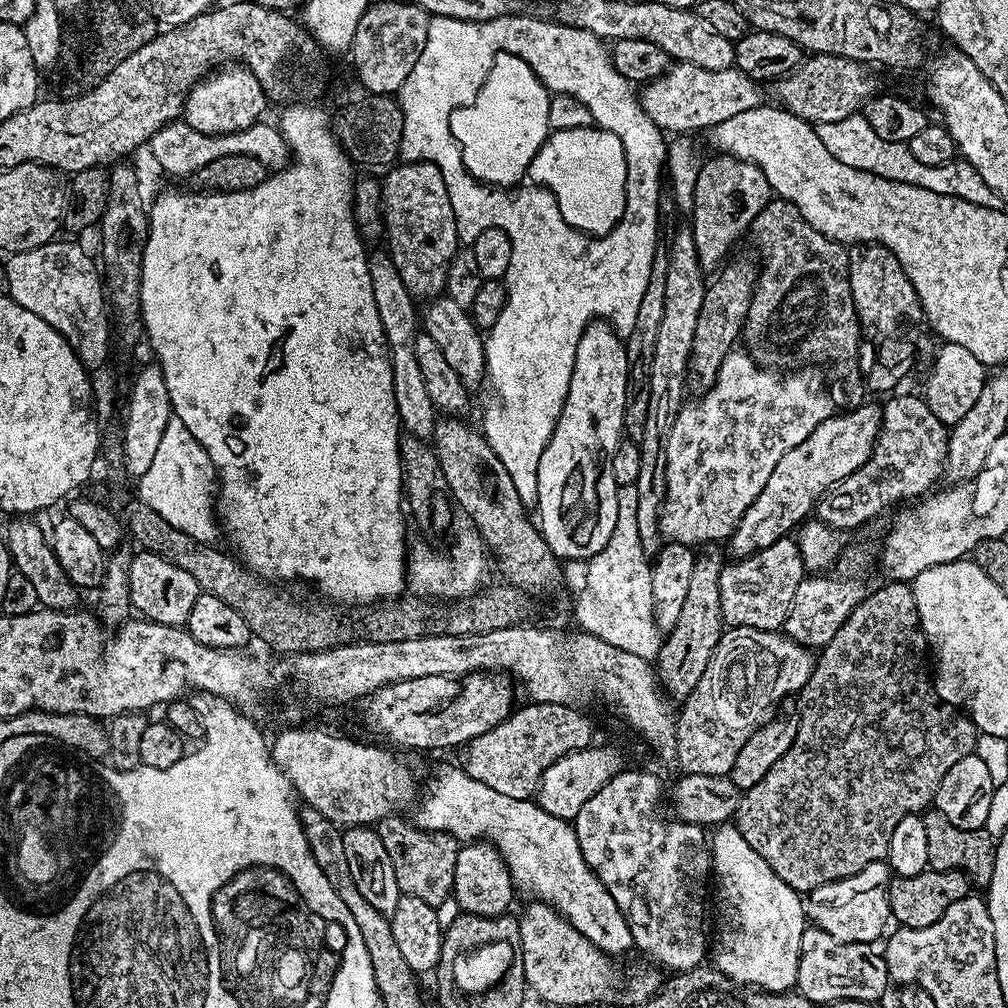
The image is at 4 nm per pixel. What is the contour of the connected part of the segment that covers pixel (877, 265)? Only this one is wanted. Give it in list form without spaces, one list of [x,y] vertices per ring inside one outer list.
[[[854,244],[848,248],[848,277],[850,290],[854,298],[856,313],[860,319],[860,331],[865,341],[872,340],[876,353],[872,356],[872,365],[866,368],[866,384],[869,389],[884,392],[888,384],[896,384],[912,368],[916,360],[916,343],[920,340],[920,324],[925,323],[924,311],[920,308],[920,299],[906,274],[902,262],[891,250],[881,244]]]

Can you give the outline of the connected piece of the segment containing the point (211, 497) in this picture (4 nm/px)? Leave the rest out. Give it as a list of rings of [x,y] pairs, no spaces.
[[[176,416],[166,422],[166,430],[158,450],[146,474],[138,477],[140,484],[139,499],[143,500],[150,510],[162,514],[174,530],[182,530],[182,534],[190,534],[203,544],[211,544],[216,540],[216,528],[218,532],[218,477],[214,462],[210,462],[210,454],[202,450],[202,446],[186,430],[186,425]]]

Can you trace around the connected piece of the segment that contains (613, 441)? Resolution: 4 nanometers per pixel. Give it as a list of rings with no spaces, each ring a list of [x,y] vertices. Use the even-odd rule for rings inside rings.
[[[593,320],[578,338],[568,393],[550,442],[538,462],[538,494],[534,505],[535,511],[540,511],[538,527],[552,553],[561,561],[589,561],[606,546],[614,530],[618,500],[610,462],[625,435],[627,385],[624,340],[611,324]]]

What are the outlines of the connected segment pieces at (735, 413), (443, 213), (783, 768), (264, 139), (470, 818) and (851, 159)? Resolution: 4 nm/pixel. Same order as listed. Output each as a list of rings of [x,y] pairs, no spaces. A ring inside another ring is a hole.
[[[733,350],[728,353],[728,357],[724,359],[718,370],[718,378],[697,399],[701,399],[697,404],[688,402],[681,407],[668,435],[666,442],[666,494],[664,495],[664,505],[660,508],[660,534],[665,541],[689,546],[703,546],[709,542],[727,541],[736,528],[736,523],[742,518],[742,514],[746,514],[746,510],[750,510],[754,498],[758,498],[758,494],[762,494],[762,486],[766,486],[766,478],[770,478],[770,474],[774,474],[774,466],[778,466],[778,462],[782,462],[782,454],[794,450],[794,446],[798,446],[798,442],[806,442],[806,438],[810,438],[810,434],[814,434],[816,427],[833,415],[834,405],[831,398],[828,397],[825,377],[820,377],[816,370],[792,370],[789,371],[792,372],[789,376],[780,377],[778,373],[768,372],[772,370],[765,370],[761,367],[747,351],[744,351],[745,353],[740,351]]]
[[[418,160],[397,163],[385,172],[380,184],[380,206],[382,232],[386,240],[388,236],[386,255],[413,297],[435,298],[444,292],[448,267],[462,240],[456,231],[454,206],[450,206],[442,170],[429,160]]]
[[[888,582],[885,588],[880,588],[877,592],[869,591],[865,595],[863,602],[850,614],[850,618],[846,618],[842,630],[838,630],[838,634],[830,638],[828,645],[815,659],[810,678],[804,689],[798,693],[799,700],[800,721],[790,750],[786,750],[786,754],[782,754],[782,758],[778,758],[778,762],[774,762],[774,766],[766,770],[766,778],[762,778],[762,782],[741,795],[734,823],[742,838],[746,838],[746,842],[750,842],[750,846],[754,846],[758,854],[762,854],[770,870],[774,870],[778,878],[786,882],[786,886],[790,886],[795,892],[810,894],[818,886],[850,878],[866,866],[884,860],[890,850],[890,834],[894,834],[894,826],[898,826],[902,818],[923,813],[935,801],[936,791],[946,770],[950,770],[954,762],[962,762],[962,758],[975,753],[978,733],[968,715],[952,704],[944,703],[936,692],[933,677],[930,675],[930,664],[926,659],[926,641],[924,632],[920,629],[918,606],[914,602],[911,583],[908,582]]]
[[[173,122],[162,126],[158,134],[150,141],[152,156],[156,164],[164,172],[172,176],[191,177],[202,166],[214,162],[214,158],[226,158],[226,154],[250,154],[250,158],[258,158],[270,170],[279,170],[289,163],[288,143],[275,123],[261,122],[246,130],[238,130],[230,134],[202,134],[202,130],[194,130],[183,122]]]
[[[452,764],[438,769],[436,777],[425,788],[423,785],[415,808],[414,822],[419,828],[425,828],[428,832],[445,832],[458,842],[487,842],[495,846],[506,862],[512,875],[513,885],[519,891],[521,888],[522,891],[529,892],[537,901],[551,904],[560,915],[570,921],[574,930],[590,938],[590,942],[594,942],[598,950],[602,950],[612,958],[617,958],[616,956],[622,955],[623,952],[633,951],[630,926],[626,926],[626,918],[622,918],[618,902],[610,898],[606,886],[602,886],[602,882],[596,877],[586,858],[582,858],[575,827],[569,821],[554,818],[554,814],[546,814],[546,810],[542,810],[535,799],[523,800],[498,794],[498,790],[486,786],[486,782],[470,778],[463,767],[456,765],[455,768]]]
[[[862,114],[842,118],[842,122],[826,122],[815,125],[818,138],[826,145],[826,150],[838,158],[838,162],[846,162],[846,166],[854,166],[858,170],[866,170],[870,174],[878,174],[882,178],[890,178],[894,182],[906,182],[910,186],[922,186],[922,190],[934,190],[934,194],[946,194],[954,198],[962,198],[966,202],[974,202],[987,208],[1001,207],[998,194],[986,182],[982,182],[982,174],[974,170],[962,158],[957,158],[942,166],[925,166],[918,162],[914,154],[910,154],[907,144],[886,142],[870,130],[870,122]]]

